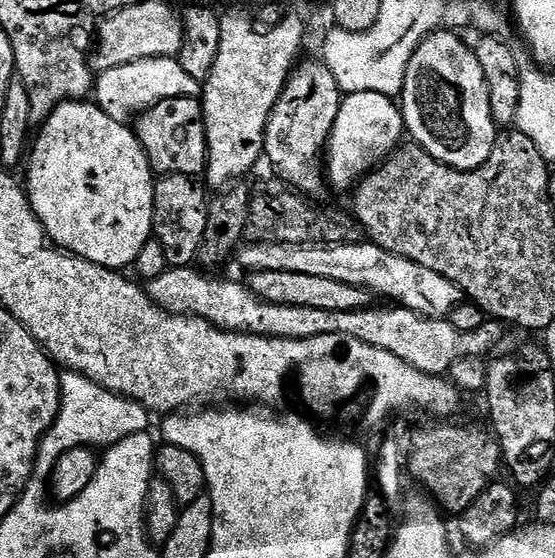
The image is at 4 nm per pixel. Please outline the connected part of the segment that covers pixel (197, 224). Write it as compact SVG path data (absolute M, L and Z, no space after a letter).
M169 173L160 176L155 183L155 206L153 207L153 230L154 240L159 240L163 248L163 257L166 264L171 267L187 267L199 256L199 248L203 246L203 236L207 233L207 207L209 204L208 194L203 194L203 189L198 185L195 177L187 177L183 173Z

